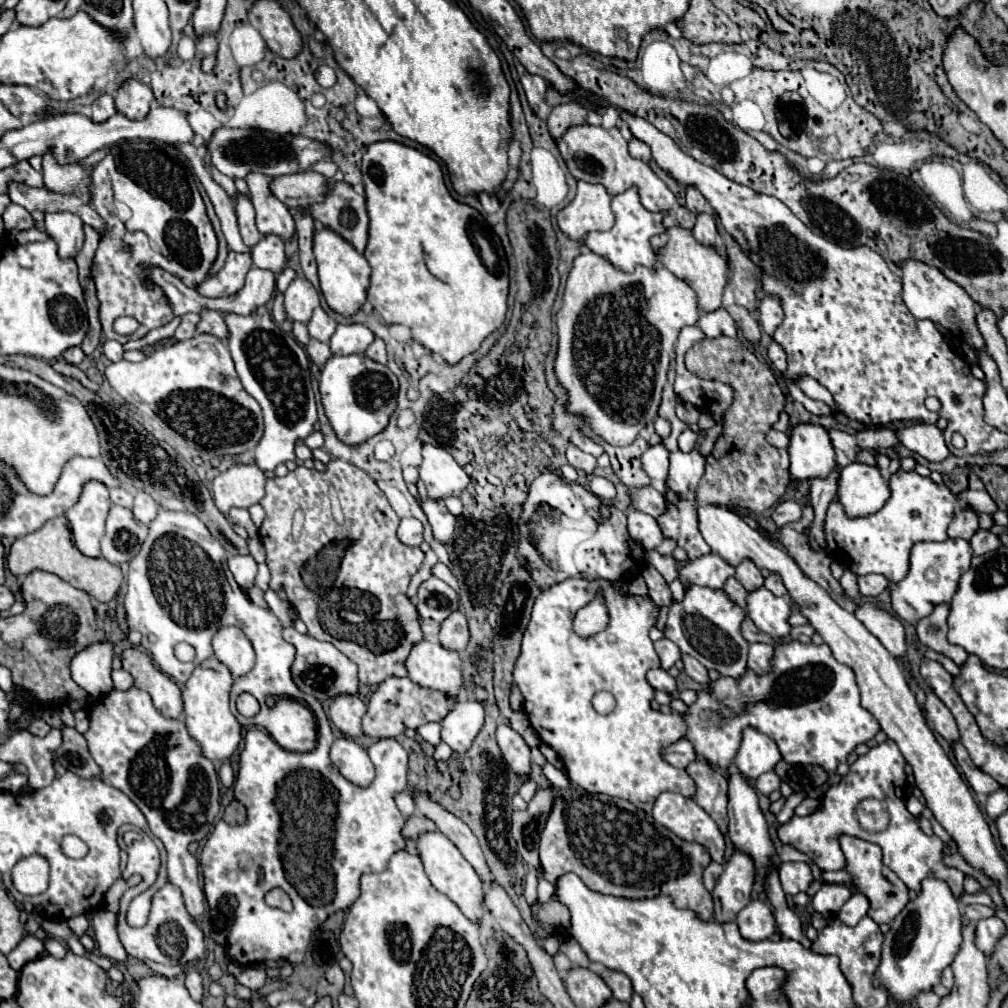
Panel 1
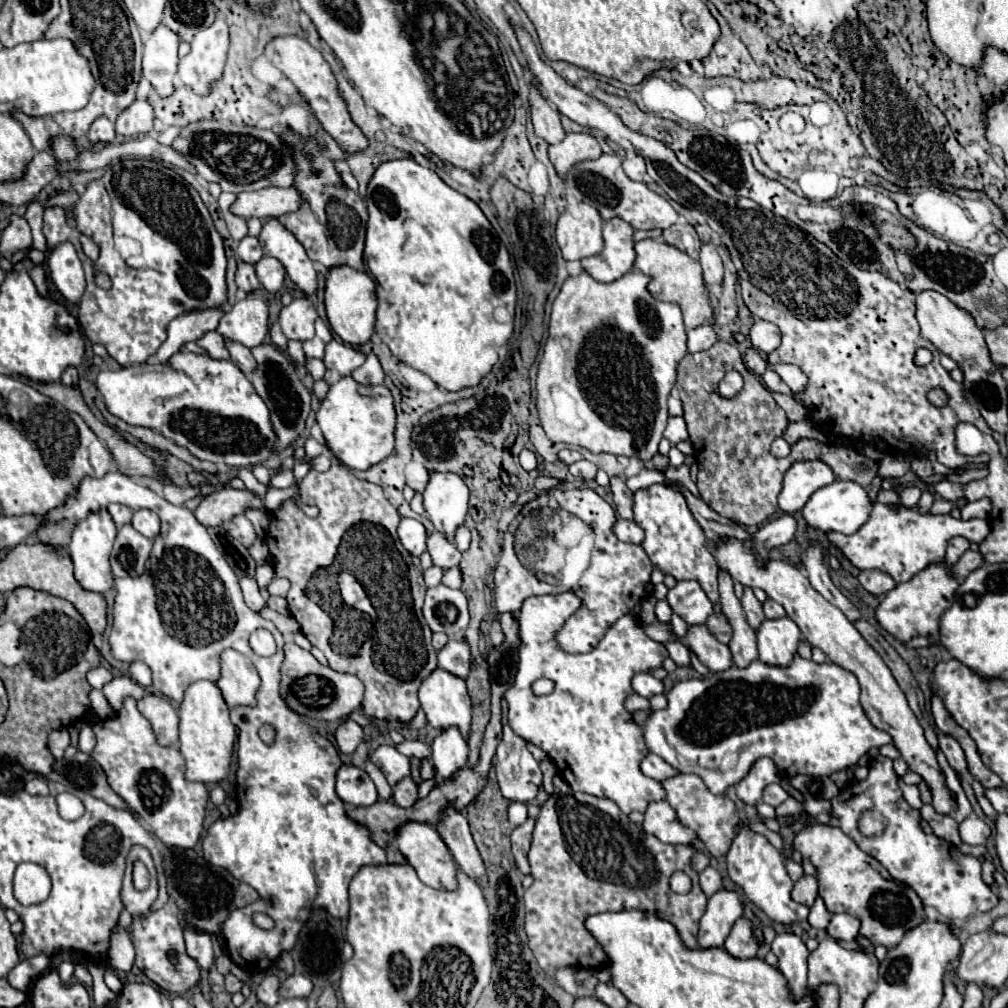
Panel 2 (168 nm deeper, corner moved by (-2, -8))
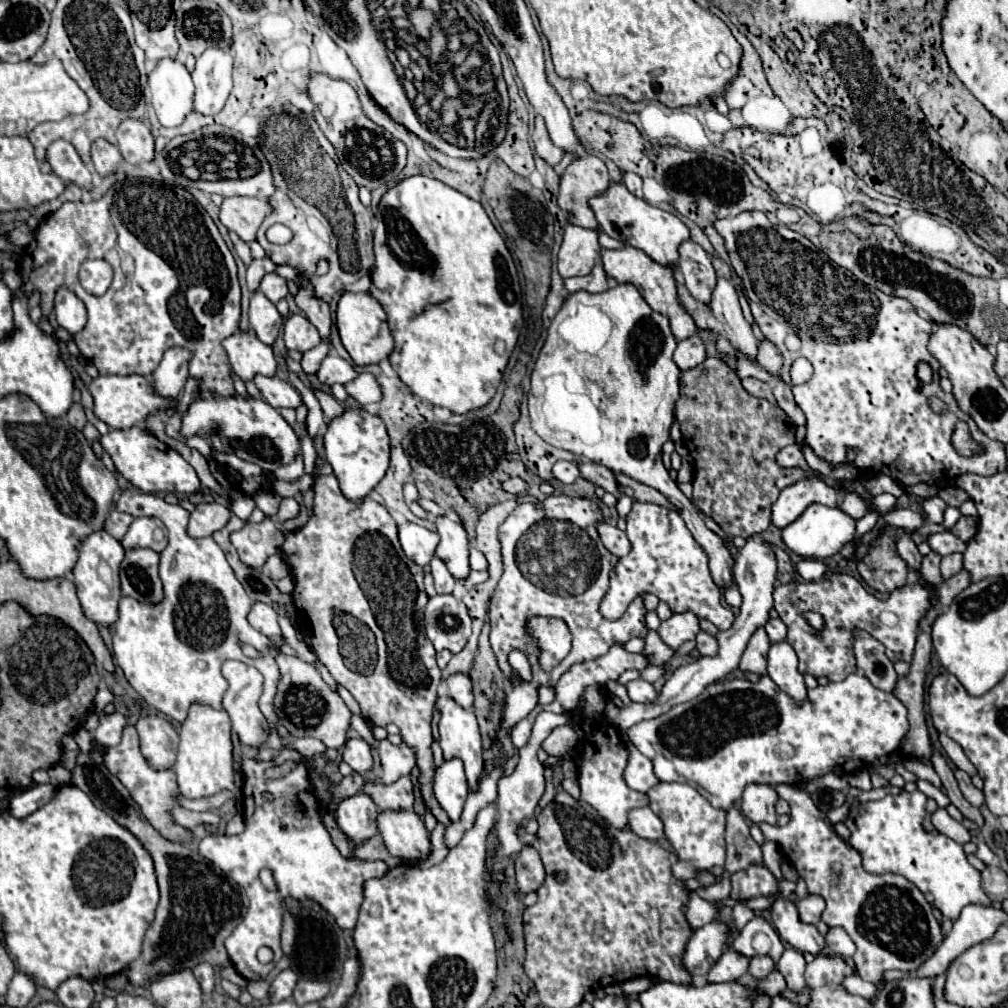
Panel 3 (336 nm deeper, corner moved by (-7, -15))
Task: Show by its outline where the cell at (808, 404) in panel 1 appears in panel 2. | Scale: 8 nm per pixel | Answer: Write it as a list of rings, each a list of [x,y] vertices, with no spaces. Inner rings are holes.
[[[767,368],[765,370],[765,374],[761,376],[763,378],[763,382],[765,382],[765,386],[771,390],[771,392],[781,392],[781,394],[791,394],[791,388],[781,380],[781,376],[775,372],[775,370],[771,370],[771,368]]]

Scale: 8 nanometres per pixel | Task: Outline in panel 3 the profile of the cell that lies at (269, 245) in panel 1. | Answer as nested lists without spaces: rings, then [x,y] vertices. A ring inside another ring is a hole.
[[[268,273],[262,283],[260,283],[260,291],[272,301],[278,303],[280,299],[284,299],[288,295],[288,287],[286,287],[286,279],[282,279],[276,273]]]

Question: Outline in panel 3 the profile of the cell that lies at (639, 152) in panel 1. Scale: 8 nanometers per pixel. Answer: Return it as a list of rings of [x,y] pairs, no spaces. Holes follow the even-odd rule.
[[[624,173],[622,175],[622,183],[626,185],[626,189],[636,195],[636,197],[642,197],[642,177],[636,175],[636,173]]]

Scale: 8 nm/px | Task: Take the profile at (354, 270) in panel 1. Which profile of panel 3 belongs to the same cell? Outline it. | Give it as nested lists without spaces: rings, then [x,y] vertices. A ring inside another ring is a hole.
[[[346,291],[338,301],[336,325],[338,325],[338,333],[342,337],[346,351],[350,353],[352,361],[358,367],[380,363],[382,359],[388,359],[390,353],[394,351],[394,339],[386,323],[386,313],[370,293],[348,293]]]

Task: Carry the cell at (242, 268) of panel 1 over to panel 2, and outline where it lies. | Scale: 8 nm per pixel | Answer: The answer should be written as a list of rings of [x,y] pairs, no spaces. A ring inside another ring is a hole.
[[[221,306],[213,308],[201,308],[201,310],[189,310],[179,314],[167,328],[167,340],[157,350],[155,358],[159,362],[167,362],[169,356],[181,350],[181,346],[189,340],[197,340],[209,330],[215,330],[225,310]]]

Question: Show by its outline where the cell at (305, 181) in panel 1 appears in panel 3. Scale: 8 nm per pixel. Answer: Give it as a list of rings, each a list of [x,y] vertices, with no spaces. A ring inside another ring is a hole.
[[[228,197],[220,205],[220,221],[228,231],[238,233],[244,243],[256,239],[256,231],[264,217],[268,215],[270,205],[264,199],[252,197]]]

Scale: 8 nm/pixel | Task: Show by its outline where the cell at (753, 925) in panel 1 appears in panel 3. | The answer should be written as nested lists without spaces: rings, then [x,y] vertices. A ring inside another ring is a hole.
[[[726,951],[716,965],[706,973],[708,983],[726,983],[726,981],[738,981],[748,971],[748,957],[742,957],[734,951]]]

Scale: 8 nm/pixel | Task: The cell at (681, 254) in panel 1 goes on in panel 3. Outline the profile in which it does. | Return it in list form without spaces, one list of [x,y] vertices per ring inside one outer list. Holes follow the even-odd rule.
[[[622,247],[622,249],[602,249],[602,265],[604,271],[610,279],[618,281],[618,283],[632,283],[634,287],[638,287],[640,295],[646,299],[646,303],[660,315],[668,317],[670,321],[670,331],[672,335],[682,341],[688,339],[692,335],[696,335],[696,325],[692,321],[692,317],[678,305],[676,299],[676,281],[674,281],[674,273],[670,267],[660,267],[656,261],[648,259],[648,255],[644,255],[644,251],[636,249],[636,247]]]

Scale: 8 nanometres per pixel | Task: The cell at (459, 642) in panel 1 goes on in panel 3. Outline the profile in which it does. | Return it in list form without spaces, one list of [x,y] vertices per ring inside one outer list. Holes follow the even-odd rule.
[[[456,673],[448,677],[446,681],[450,697],[462,707],[462,709],[472,709],[472,681],[468,675]]]

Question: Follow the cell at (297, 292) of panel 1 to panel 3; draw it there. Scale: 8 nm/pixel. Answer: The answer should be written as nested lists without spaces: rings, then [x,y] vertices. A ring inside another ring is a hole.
[[[292,315],[284,323],[284,343],[286,349],[296,349],[300,353],[306,353],[320,343],[320,335],[304,315]]]

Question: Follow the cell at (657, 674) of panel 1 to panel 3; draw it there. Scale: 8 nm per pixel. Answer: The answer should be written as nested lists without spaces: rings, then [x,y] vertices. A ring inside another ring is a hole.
[[[636,679],[636,681],[626,683],[626,691],[628,691],[628,697],[632,701],[636,701],[636,703],[650,703],[658,695],[656,689],[652,687],[652,683],[642,681],[642,679]]]

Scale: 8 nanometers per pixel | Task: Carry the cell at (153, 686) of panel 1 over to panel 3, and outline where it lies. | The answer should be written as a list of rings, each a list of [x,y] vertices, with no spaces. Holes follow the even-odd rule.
[[[156,715],[142,717],[136,729],[140,735],[140,751],[148,765],[156,771],[172,769],[178,751],[178,731]]]

